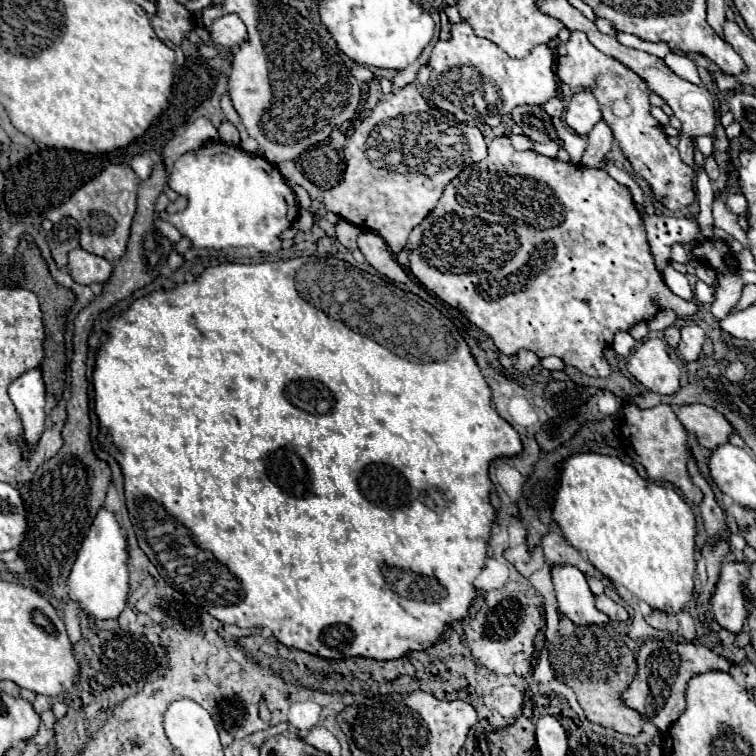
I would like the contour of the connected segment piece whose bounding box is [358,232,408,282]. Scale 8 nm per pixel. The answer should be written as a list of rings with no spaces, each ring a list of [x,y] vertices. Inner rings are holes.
[[[362,232],[358,236],[358,248],[364,254],[366,262],[376,268],[380,274],[384,274],[386,278],[394,280],[394,282],[408,282],[406,272],[402,270],[402,266],[398,262],[394,262],[386,242],[374,234],[374,232]]]

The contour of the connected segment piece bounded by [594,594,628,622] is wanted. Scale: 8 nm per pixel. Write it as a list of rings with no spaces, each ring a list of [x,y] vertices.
[[[600,594],[600,596],[594,596],[594,604],[600,612],[604,612],[610,620],[618,620],[618,622],[626,622],[628,620],[628,612],[622,604],[614,602],[612,598],[608,598],[606,594]]]

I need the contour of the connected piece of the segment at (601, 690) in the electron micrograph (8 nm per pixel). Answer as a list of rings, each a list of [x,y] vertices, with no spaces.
[[[560,614],[558,632],[552,640],[546,642],[546,648],[556,678],[574,690],[584,716],[592,724],[600,724],[604,728],[612,728],[616,732],[632,736],[640,732],[644,718],[638,712],[624,708],[624,704],[620,704],[618,700],[620,692],[632,682],[632,676],[636,674],[634,654],[624,644],[622,634],[614,634],[614,628],[610,624],[578,626],[570,618]]]

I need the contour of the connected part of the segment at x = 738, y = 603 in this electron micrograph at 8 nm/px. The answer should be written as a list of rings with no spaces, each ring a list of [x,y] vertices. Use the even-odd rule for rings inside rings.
[[[724,560],[716,588],[710,598],[712,618],[732,634],[740,632],[746,624],[744,594],[740,592],[740,586],[748,582],[748,576],[750,564]]]

